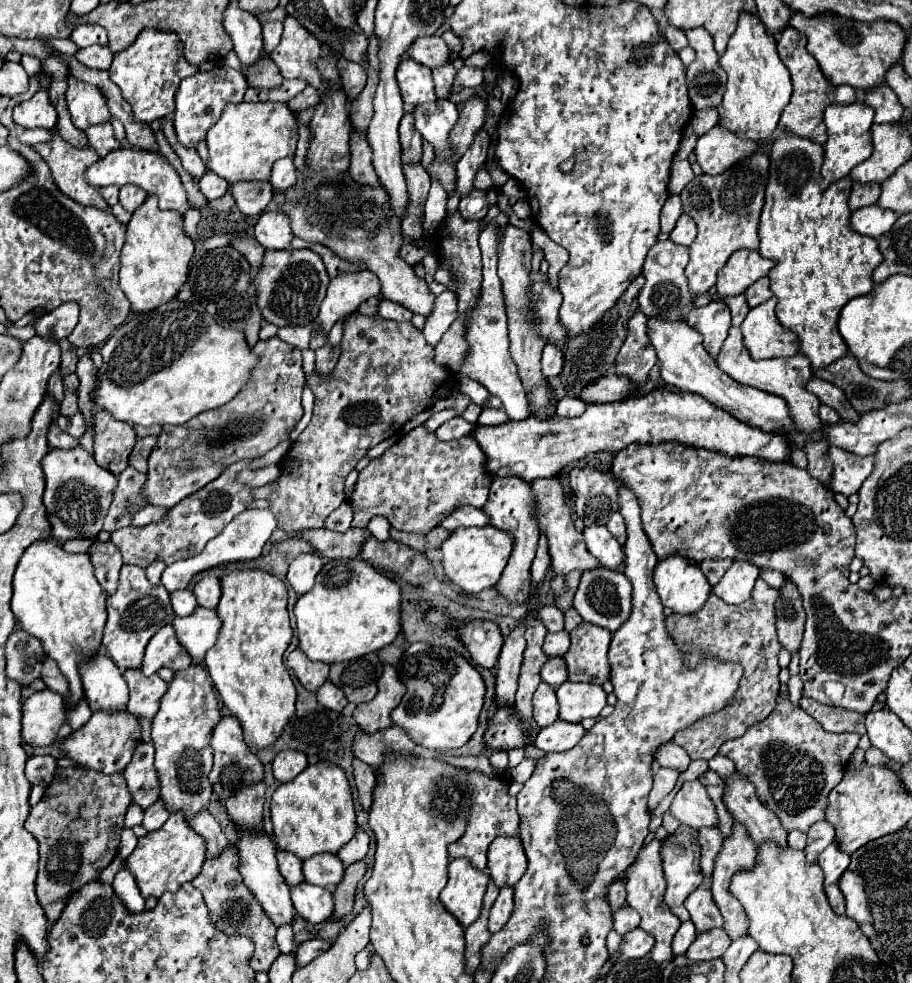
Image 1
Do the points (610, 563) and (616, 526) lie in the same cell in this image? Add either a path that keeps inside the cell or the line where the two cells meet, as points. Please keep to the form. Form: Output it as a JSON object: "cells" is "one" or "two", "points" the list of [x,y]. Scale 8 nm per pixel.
{"cells":"two","points":[[606,526],[607,529],[611,532],[611,535],[613,535],[613,537],[615,537],[615,539],[617,539],[617,541],[623,546]]}

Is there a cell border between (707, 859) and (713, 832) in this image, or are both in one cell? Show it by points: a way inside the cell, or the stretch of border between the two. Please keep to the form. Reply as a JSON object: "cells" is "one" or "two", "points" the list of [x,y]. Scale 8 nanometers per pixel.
{"cells":"one","points":[[713,846]]}

